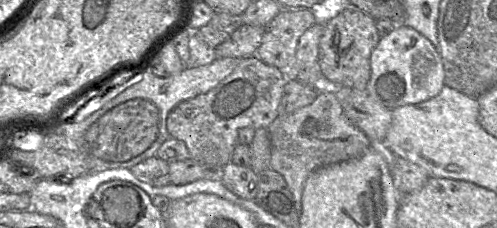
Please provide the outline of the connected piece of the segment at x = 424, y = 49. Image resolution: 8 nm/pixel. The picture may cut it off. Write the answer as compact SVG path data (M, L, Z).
M398 25L394 31L380 38L371 54L371 77L366 92L389 110L418 104L437 96L445 86L445 72L440 53L435 46L415 29Z

